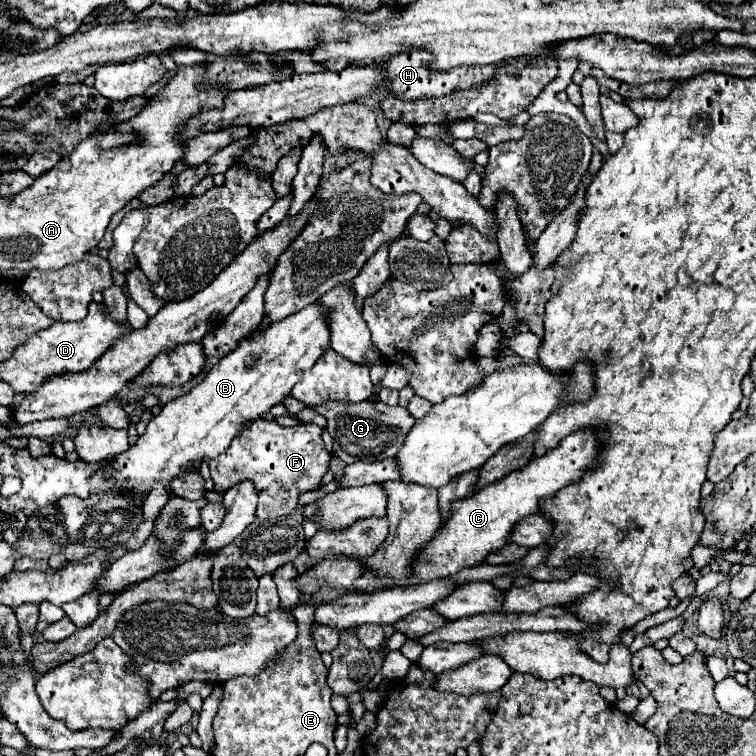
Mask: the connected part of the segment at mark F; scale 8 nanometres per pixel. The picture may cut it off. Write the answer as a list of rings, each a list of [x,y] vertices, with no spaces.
[[[265,418],[255,420],[243,436],[237,436],[223,456],[207,460],[211,466],[211,478],[215,490],[225,492],[239,480],[253,480],[259,492],[257,518],[277,518],[291,514],[299,502],[299,496],[321,486],[321,478],[329,468],[329,452],[321,438],[323,428],[317,424],[299,424],[293,428],[283,428],[277,422]]]

